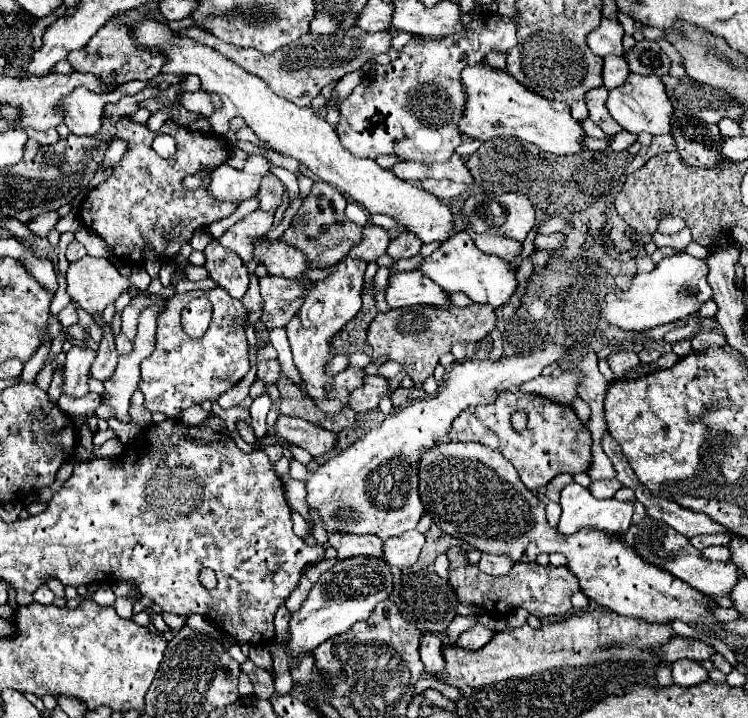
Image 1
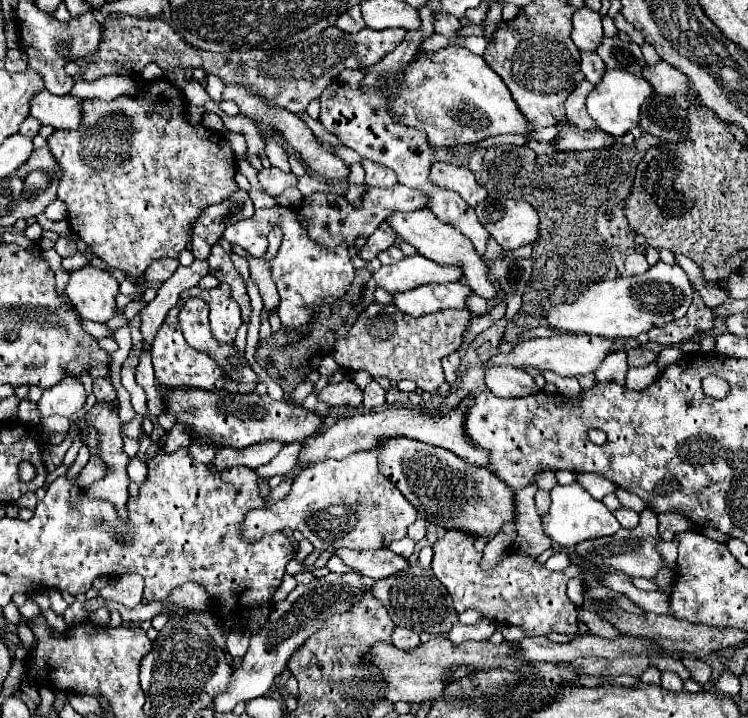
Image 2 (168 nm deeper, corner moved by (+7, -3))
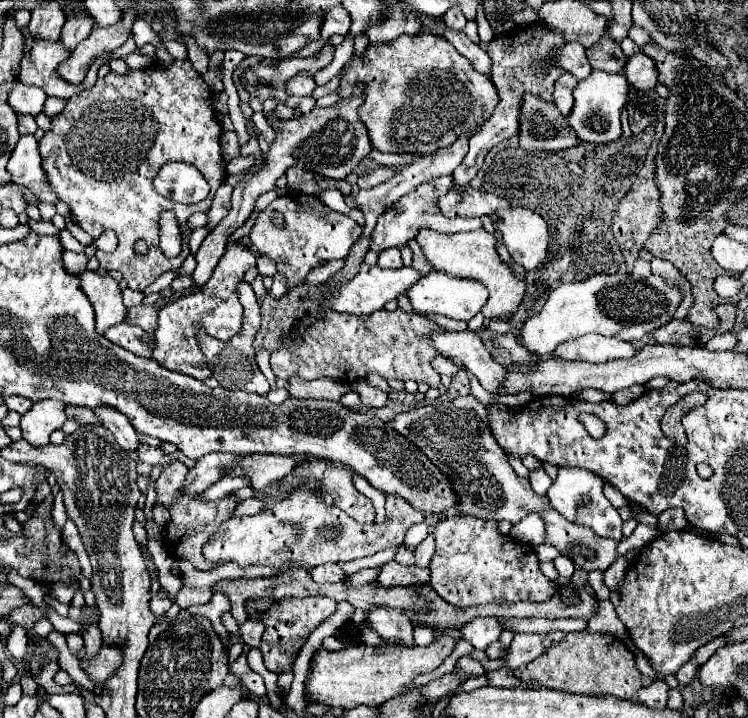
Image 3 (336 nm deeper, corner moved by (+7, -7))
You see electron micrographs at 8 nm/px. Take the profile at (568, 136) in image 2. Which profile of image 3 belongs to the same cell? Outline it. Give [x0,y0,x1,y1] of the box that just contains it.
[518,92,580,150]

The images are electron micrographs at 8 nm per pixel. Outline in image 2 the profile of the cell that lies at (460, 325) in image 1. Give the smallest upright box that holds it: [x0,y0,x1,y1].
[332,302,472,392]

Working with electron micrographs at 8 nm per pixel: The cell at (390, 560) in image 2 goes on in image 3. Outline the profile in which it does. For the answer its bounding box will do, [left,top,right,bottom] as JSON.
[378,562,430,588]

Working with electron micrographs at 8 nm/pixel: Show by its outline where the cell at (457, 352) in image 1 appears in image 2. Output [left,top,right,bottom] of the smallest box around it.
[442,352,460,385]

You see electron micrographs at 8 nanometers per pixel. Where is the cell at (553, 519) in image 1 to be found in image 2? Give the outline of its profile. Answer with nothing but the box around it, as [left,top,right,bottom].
[536,490,550,518]

